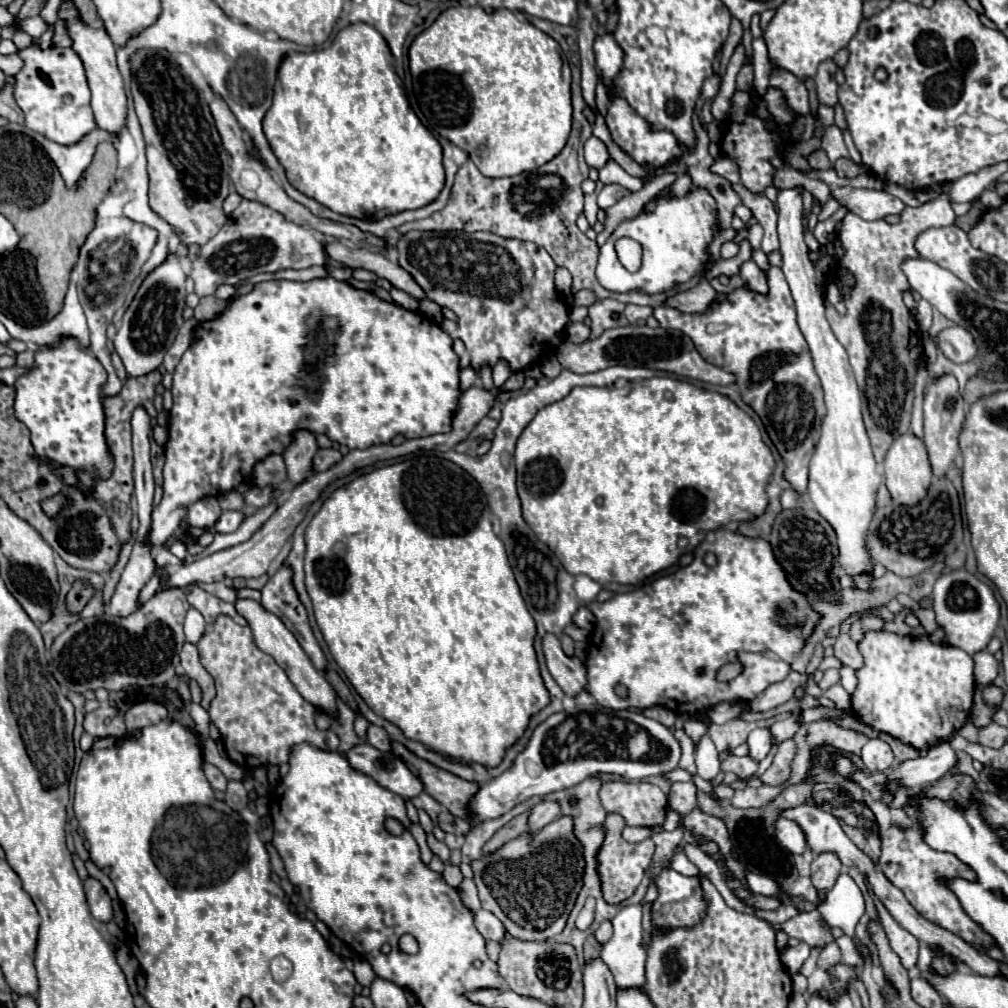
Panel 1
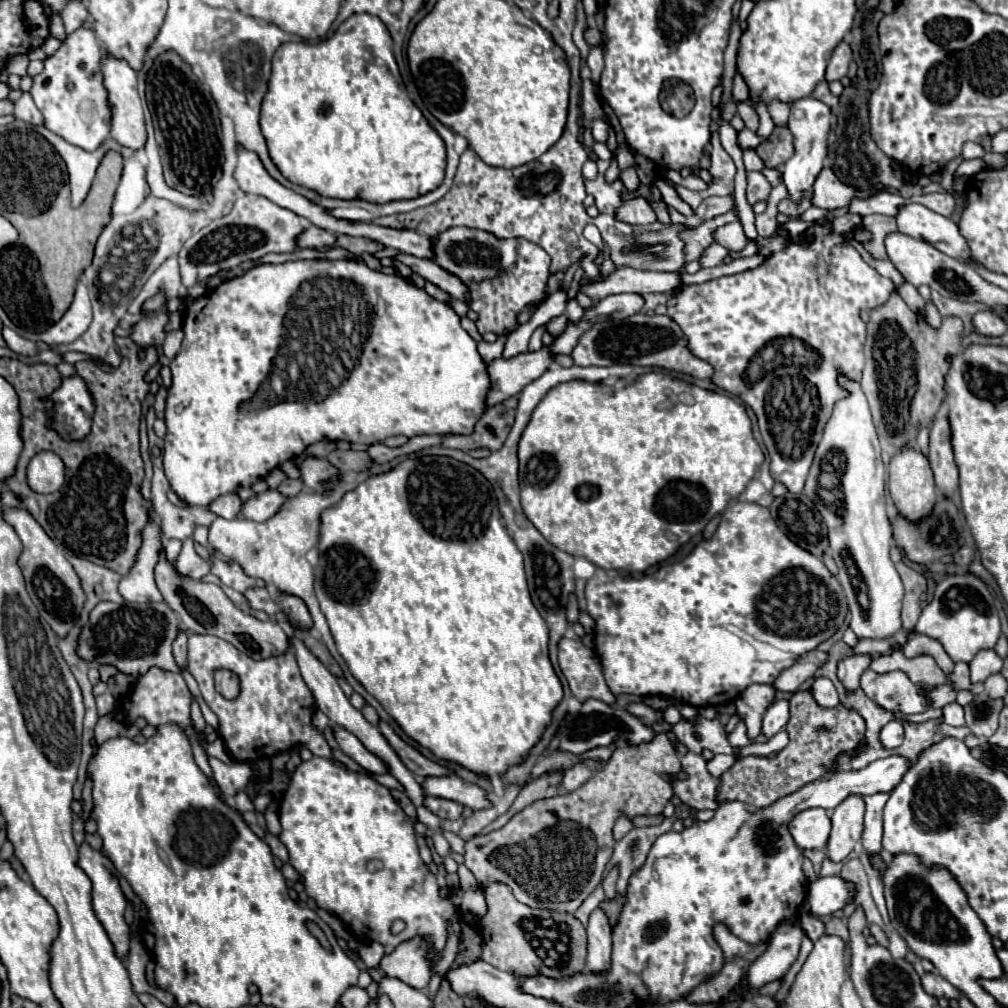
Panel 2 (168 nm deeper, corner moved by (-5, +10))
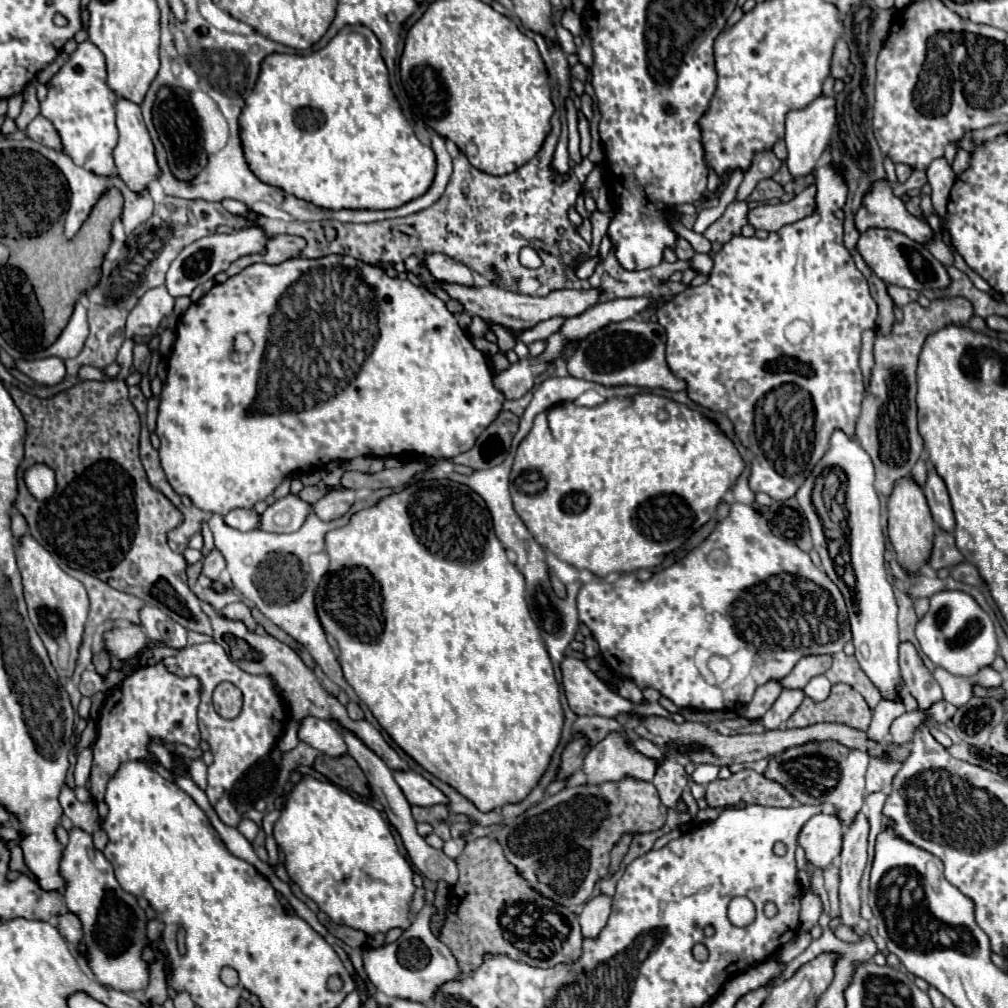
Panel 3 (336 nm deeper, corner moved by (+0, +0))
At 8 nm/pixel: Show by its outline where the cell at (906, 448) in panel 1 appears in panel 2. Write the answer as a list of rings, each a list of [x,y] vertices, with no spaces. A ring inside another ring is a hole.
[[[905,448],[889,462],[889,492],[897,506],[897,510],[905,518],[923,518],[923,514],[931,512],[931,506],[935,504],[935,482],[933,482],[933,470],[927,460],[927,456],[915,448]]]

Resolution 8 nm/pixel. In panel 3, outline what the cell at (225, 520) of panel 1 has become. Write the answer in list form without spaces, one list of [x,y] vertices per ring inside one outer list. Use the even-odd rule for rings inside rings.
[[[288,494],[268,506],[268,510],[262,514],[260,528],[268,532],[294,532],[304,524],[310,512],[312,504],[304,502],[296,494]]]

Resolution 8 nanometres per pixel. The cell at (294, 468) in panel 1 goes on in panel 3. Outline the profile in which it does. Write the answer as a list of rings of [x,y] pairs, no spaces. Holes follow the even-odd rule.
[[[330,490],[322,500],[318,500],[312,506],[312,510],[320,520],[330,522],[330,520],[342,518],[354,502],[356,502],[354,490]]]

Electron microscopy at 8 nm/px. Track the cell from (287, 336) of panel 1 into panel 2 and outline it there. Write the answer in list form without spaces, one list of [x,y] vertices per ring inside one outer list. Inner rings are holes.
[[[297,260],[297,262],[285,262],[285,264],[261,264],[261,266],[255,266],[253,270],[249,270],[247,274],[239,276],[239,278],[233,278],[233,280],[227,280],[223,282],[219,288],[211,290],[209,294],[205,294],[203,298],[195,300],[193,306],[189,308],[187,316],[185,316],[185,324],[183,324],[183,330],[185,330],[185,340],[183,340],[183,346],[179,350],[179,354],[175,356],[175,360],[171,362],[171,374],[173,374],[173,384],[169,388],[169,396],[167,396],[167,410],[165,410],[165,424],[167,424],[167,436],[165,436],[165,452],[163,452],[163,464],[165,464],[165,474],[167,474],[167,480],[171,484],[171,490],[187,504],[187,506],[207,506],[209,502],[213,502],[217,496],[221,494],[229,494],[229,492],[237,492],[241,486],[251,486],[255,480],[267,476],[273,468],[277,468],[283,460],[289,460],[289,458],[295,458],[299,454],[303,454],[303,450],[319,440],[347,440],[347,442],[359,442],[359,444],[371,444],[371,442],[381,442],[389,436],[397,436],[397,434],[403,434],[407,438],[413,438],[413,436],[419,436],[419,434],[471,434],[475,422],[483,416],[483,394],[487,394],[487,366],[485,362],[481,360],[479,352],[477,352],[477,344],[475,340],[461,328],[459,324],[459,316],[445,304],[445,302],[439,302],[435,298],[431,298],[425,290],[419,290],[417,286],[413,286],[411,282],[403,280],[403,278],[397,278],[397,276],[387,276],[383,272],[375,272],[375,270],[369,270],[363,262],[351,262],[351,260]],[[299,314],[305,314],[305,326],[309,322],[309,348],[307,344],[303,346],[303,350],[307,352],[309,350],[309,360],[303,362],[303,368],[309,366],[309,370],[299,370]],[[281,376],[283,378],[283,390],[277,392],[273,388],[273,380]]]

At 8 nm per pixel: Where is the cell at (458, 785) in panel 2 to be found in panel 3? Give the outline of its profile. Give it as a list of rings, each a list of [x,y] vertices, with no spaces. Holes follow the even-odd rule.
[[[398,770],[394,772],[394,780],[398,782],[400,790],[404,792],[406,800],[416,806],[434,806],[434,804],[446,804],[446,796],[432,786],[426,778],[412,770]]]

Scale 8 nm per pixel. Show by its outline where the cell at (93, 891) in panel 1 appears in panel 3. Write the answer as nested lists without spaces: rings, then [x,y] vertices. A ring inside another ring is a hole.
[[[80,828],[68,832],[70,840],[62,850],[60,876],[66,882],[64,900],[68,912],[76,914],[82,924],[82,944],[86,946],[84,962],[92,976],[108,988],[120,992],[140,992],[148,986],[150,970],[142,952],[150,944],[146,936],[146,912],[138,904],[136,896],[122,890],[114,878],[112,864],[100,850],[94,848],[92,836]]]

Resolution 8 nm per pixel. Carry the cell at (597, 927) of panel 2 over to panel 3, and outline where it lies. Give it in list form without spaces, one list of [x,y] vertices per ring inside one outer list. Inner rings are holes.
[[[598,894],[584,904],[584,910],[580,914],[580,926],[586,938],[598,936],[598,932],[606,926],[610,908],[612,908],[612,898],[608,894]]]

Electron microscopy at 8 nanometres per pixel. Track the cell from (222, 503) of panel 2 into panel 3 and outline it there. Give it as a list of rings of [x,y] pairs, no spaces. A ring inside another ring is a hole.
[[[244,508],[230,510],[224,516],[224,520],[226,520],[226,524],[230,524],[232,528],[238,528],[238,530],[256,530],[260,526],[260,514],[256,514],[254,510],[244,510]]]

